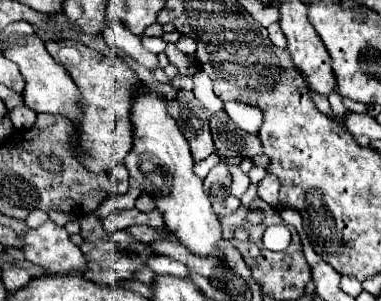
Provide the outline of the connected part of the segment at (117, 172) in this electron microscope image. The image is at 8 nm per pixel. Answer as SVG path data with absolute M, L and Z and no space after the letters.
M119 162L119 164L115 164L115 168L111 168L109 170L109 174L111 174L111 178L113 178L113 182L117 184L117 194L125 194L127 192L127 188L129 188L129 174L127 174L127 168L125 168L125 164L123 162Z

